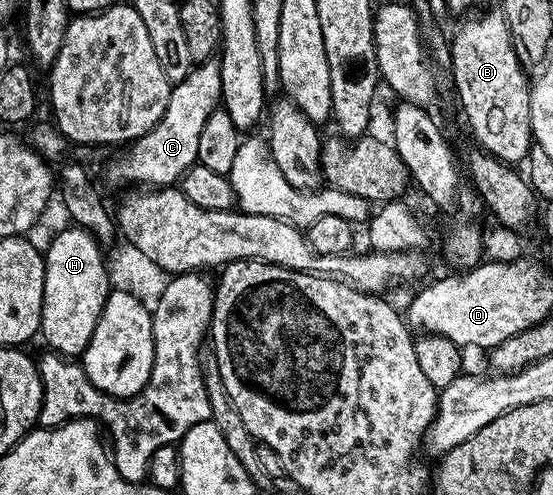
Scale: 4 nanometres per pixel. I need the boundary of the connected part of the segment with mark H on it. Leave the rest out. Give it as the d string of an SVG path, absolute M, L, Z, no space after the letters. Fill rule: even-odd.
M68 227L53 242L49 245L49 250L44 250L43 256L45 259L45 282L43 283L43 311L41 312L41 332L40 336L45 337L45 341L50 350L55 353L61 354L66 359L80 358L81 354L85 352L87 343L91 343L91 335L95 335L95 323L99 323L99 315L103 311L103 303L109 298L111 286L109 283L109 270L107 268L107 257L103 252L101 254L102 246L93 238L86 229L79 229L76 227Z

